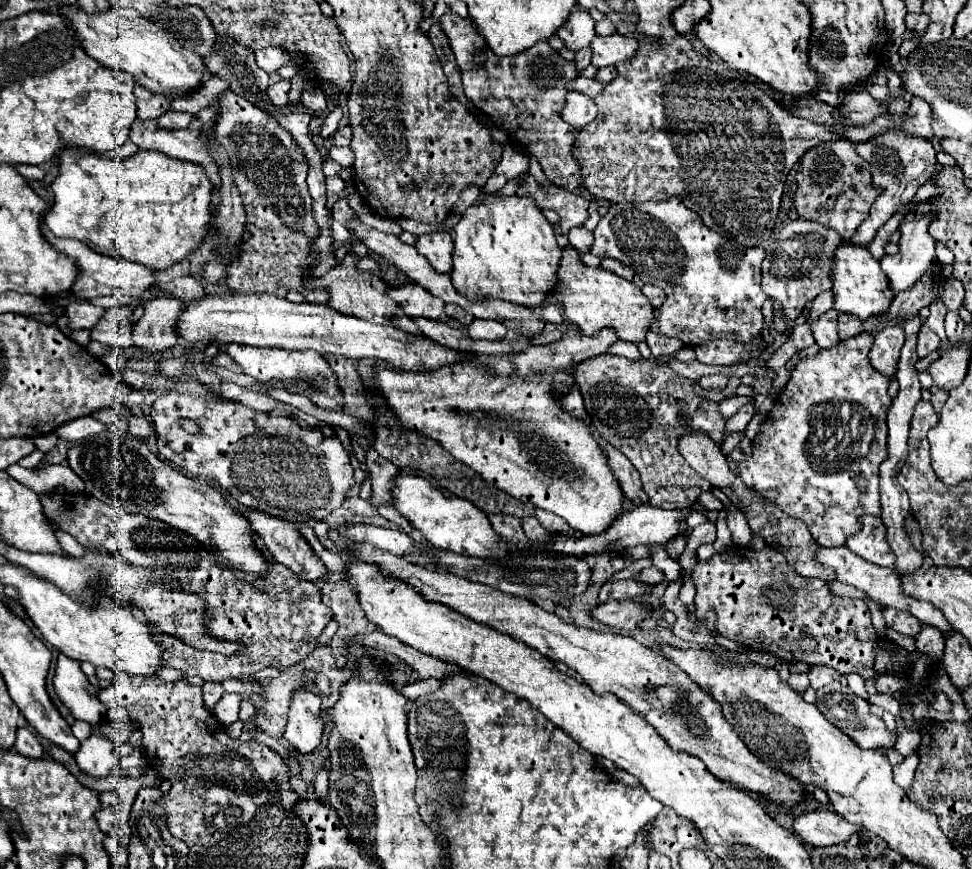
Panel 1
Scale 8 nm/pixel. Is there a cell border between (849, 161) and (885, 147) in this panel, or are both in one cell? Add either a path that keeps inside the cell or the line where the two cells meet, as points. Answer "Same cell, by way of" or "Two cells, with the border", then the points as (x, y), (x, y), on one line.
Two cells, with the border (870, 212), (872, 204), (878, 198), (880, 191), (872, 182), (869, 161), (864, 160), (858, 154), (858, 151), (854, 148), (854, 143)

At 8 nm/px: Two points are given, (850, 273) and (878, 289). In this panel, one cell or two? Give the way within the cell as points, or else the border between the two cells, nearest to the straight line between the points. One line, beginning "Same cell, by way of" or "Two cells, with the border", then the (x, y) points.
Same cell, by way of (869, 271)

